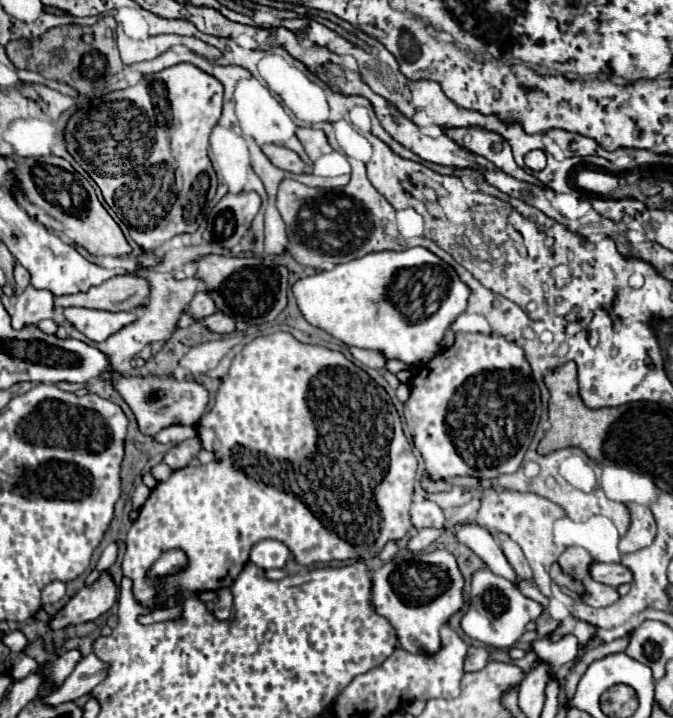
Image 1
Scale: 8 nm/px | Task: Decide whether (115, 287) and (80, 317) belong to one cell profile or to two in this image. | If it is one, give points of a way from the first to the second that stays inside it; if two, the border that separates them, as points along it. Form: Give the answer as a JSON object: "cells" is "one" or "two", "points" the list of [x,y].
{"cells":"two","points":[[63,309],[70,306],[75,306],[82,308],[91,308],[97,311],[106,312],[128,313],[138,311]]}

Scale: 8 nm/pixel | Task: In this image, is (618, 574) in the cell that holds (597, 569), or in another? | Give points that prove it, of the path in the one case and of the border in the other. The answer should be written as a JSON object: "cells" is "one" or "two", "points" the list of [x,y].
{"cells":"one","points":[[609,568]]}

